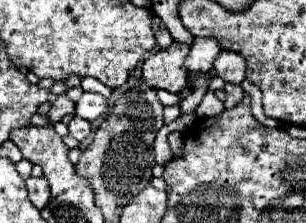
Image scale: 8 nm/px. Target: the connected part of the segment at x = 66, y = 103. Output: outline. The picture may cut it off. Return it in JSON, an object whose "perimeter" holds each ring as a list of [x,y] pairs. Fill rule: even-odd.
{"perimeter":[[[59,96],[59,98],[53,102],[51,110],[49,110],[49,118],[51,118],[51,122],[57,122],[57,120],[61,120],[67,112],[75,112],[75,102],[69,100],[67,96]]]}

